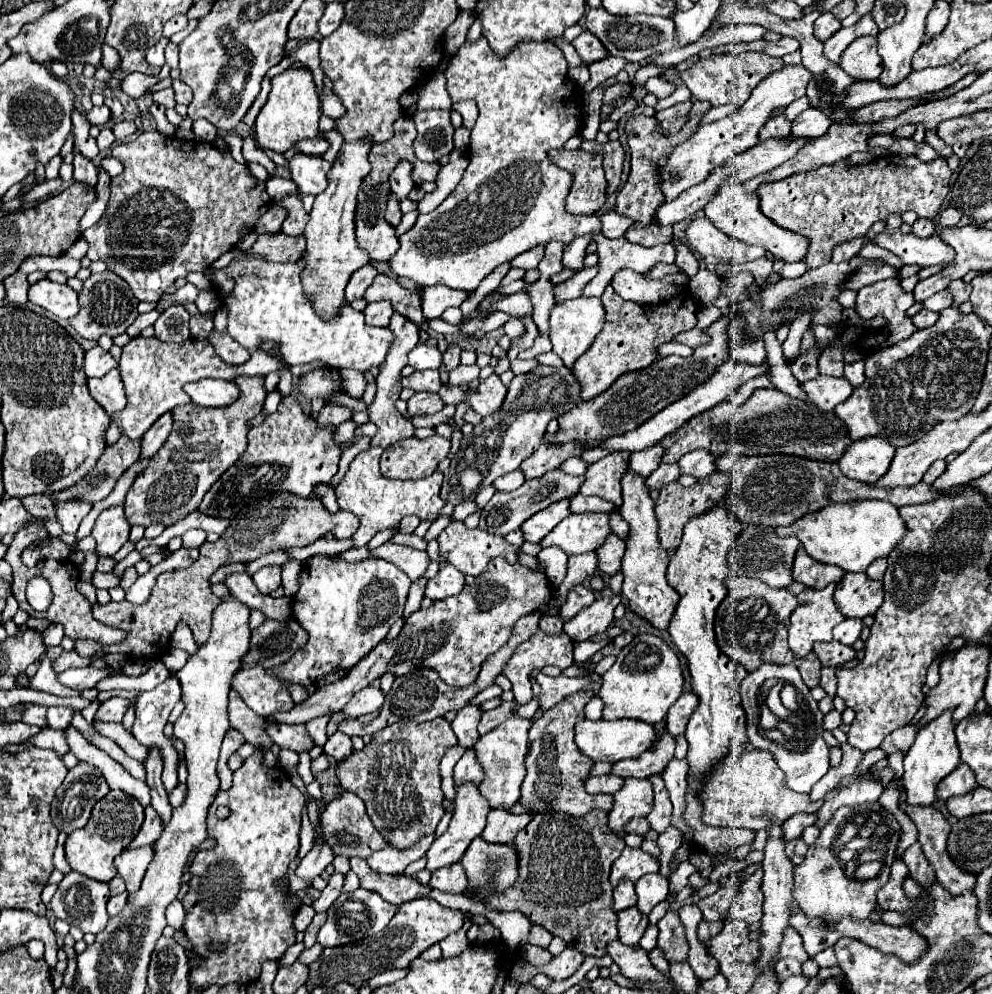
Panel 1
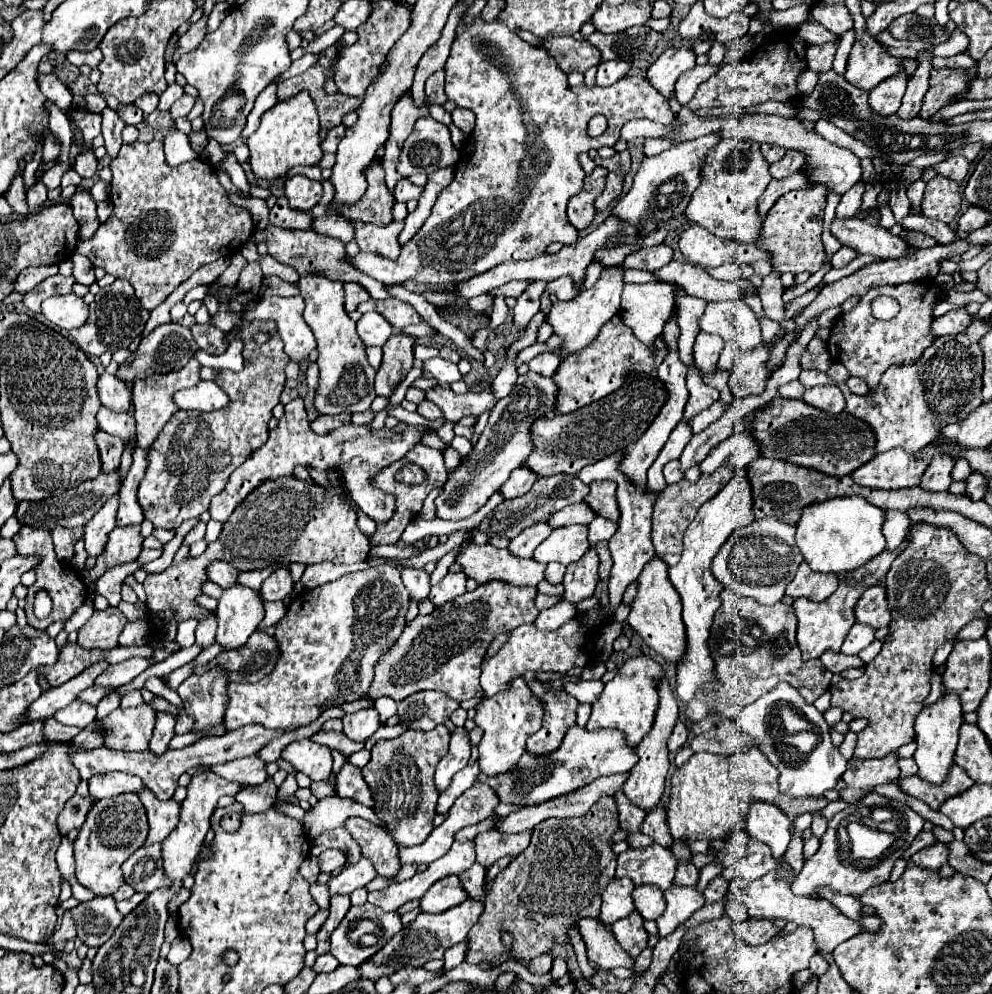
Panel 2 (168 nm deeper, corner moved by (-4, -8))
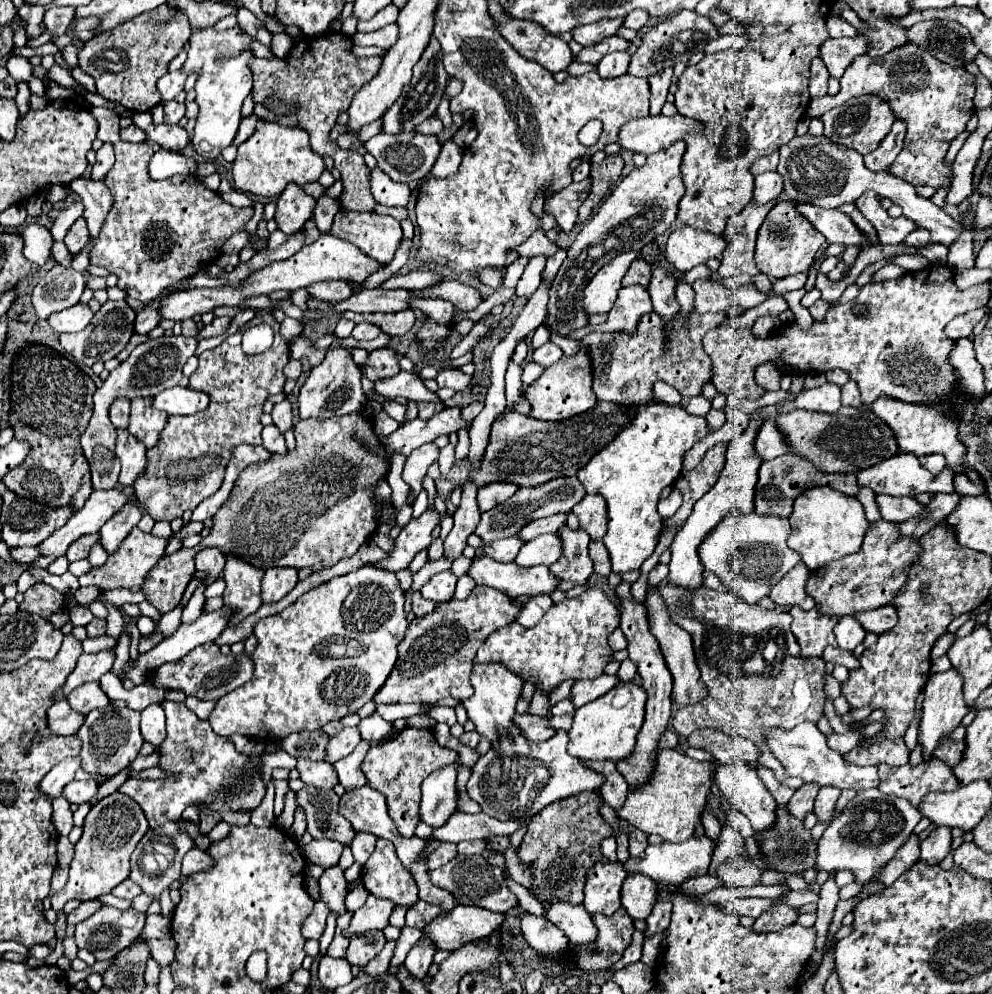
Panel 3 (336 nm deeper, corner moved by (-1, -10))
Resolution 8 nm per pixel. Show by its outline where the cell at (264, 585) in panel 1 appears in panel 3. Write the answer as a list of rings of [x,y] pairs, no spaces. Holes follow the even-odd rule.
[[[274,567],[266,569],[262,579],[262,601],[274,603],[288,595],[298,583],[298,571],[292,567]]]

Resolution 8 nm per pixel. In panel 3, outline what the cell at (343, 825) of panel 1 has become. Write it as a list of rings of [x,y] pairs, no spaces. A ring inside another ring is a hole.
[[[388,839],[376,841],[376,851],[368,859],[368,865],[364,865],[364,869],[362,869],[362,881],[364,881],[364,887],[368,889],[368,893],[372,893],[376,897],[392,899],[396,905],[412,907],[418,901],[418,885],[412,879],[412,873],[400,863],[394,845],[388,843]]]

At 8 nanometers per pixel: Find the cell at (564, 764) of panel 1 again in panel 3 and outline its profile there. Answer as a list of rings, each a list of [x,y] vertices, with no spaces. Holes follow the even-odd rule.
[[[550,713],[546,717],[538,717],[538,715],[516,715],[516,723],[520,721],[520,727],[524,727],[524,737],[528,741],[548,741],[556,729],[552,729],[548,725],[550,721]]]

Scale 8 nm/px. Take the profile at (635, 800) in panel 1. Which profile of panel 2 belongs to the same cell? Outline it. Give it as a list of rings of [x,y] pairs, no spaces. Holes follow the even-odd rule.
[[[665,677],[659,679],[659,713],[655,715],[655,725],[651,727],[651,733],[647,733],[647,737],[643,737],[643,741],[635,747],[635,755],[639,757],[637,765],[629,771],[629,777],[623,785],[623,791],[627,795],[627,799],[641,807],[643,811],[651,811],[665,789],[665,777],[667,777],[667,769],[669,769],[669,751],[667,751],[667,739],[675,727],[675,721],[679,717],[679,707],[677,707],[677,699],[669,687],[669,681]]]

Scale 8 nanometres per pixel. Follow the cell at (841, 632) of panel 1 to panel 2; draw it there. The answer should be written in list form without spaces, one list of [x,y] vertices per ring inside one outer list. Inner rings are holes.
[[[855,623],[845,641],[843,641],[843,647],[841,647],[841,653],[845,655],[857,655],[861,649],[865,649],[867,645],[871,645],[871,641],[875,639],[875,629],[873,627],[867,627],[863,623]]]

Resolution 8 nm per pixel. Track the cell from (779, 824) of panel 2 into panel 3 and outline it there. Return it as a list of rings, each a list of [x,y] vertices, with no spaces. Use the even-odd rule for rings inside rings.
[[[736,761],[736,763],[720,765],[714,777],[716,777],[716,785],[720,787],[722,795],[732,803],[732,807],[736,807],[740,813],[744,813],[750,819],[754,835],[770,831],[778,823],[778,815],[776,815],[778,805],[776,805],[774,797],[772,797],[772,793],[764,787],[760,777],[756,775],[756,771],[748,763]]]

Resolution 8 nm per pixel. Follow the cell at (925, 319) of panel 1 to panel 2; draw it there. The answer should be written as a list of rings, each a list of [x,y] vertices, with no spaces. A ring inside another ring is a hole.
[[[957,309],[957,311],[951,311],[943,317],[937,317],[931,327],[937,337],[957,335],[957,333],[963,333],[967,329],[967,323],[971,323],[971,321],[973,321],[973,317],[965,309]]]

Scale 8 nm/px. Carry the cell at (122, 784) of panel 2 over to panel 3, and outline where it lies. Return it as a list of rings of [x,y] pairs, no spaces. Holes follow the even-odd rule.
[[[74,779],[72,783],[68,783],[68,787],[64,787],[62,793],[70,803],[84,803],[84,801],[90,801],[92,797],[98,795],[98,783]]]

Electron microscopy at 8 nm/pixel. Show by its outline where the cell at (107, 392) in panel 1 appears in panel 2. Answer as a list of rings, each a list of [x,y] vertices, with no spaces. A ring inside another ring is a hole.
[[[101,407],[97,413],[97,421],[105,433],[119,437],[125,447],[131,447],[131,449],[135,447],[135,419],[133,419],[133,415],[113,413],[113,411]]]

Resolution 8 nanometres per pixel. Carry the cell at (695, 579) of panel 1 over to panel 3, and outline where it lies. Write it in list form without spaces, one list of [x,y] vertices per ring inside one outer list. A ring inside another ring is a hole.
[[[752,421],[750,427],[744,431],[744,435],[740,435],[738,439],[734,439],[730,445],[728,445],[728,451],[726,451],[726,463],[724,463],[724,469],[720,473],[720,479],[716,481],[716,485],[694,505],[694,511],[692,515],[688,517],[686,525],[678,531],[678,535],[674,537],[672,545],[670,545],[670,551],[672,551],[672,559],[668,563],[668,585],[676,585],[676,587],[684,587],[684,589],[690,589],[690,591],[696,591],[698,587],[702,587],[704,583],[704,567],[700,563],[700,557],[698,557],[698,547],[700,543],[710,535],[710,531],[734,509],[740,509],[744,515],[752,513],[754,511],[754,485],[756,485],[756,479],[758,479],[758,467],[762,463],[762,459],[754,453],[754,437],[756,437],[756,431],[758,427],[762,425],[762,421]]]

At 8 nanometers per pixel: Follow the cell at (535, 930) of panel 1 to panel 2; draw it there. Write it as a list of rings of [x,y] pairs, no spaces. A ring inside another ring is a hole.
[[[543,953],[539,957],[535,957],[531,963],[529,963],[529,971],[533,975],[547,975],[551,971],[551,965],[553,965],[553,957],[549,953]]]

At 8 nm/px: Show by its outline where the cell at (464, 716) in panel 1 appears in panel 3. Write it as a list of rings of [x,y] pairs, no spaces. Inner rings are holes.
[[[458,761],[440,767],[438,771],[430,773],[422,783],[420,819],[428,823],[432,829],[442,827],[456,809],[458,767],[460,767]]]

